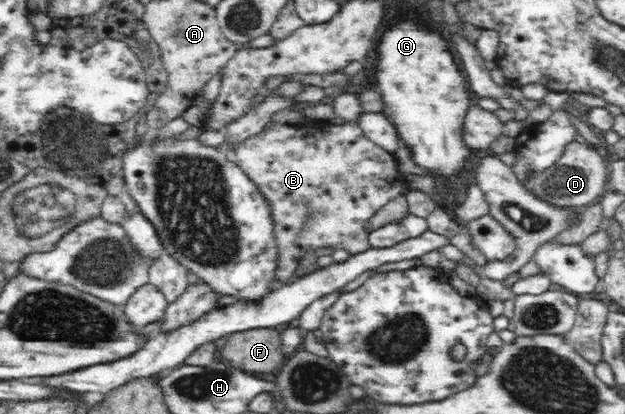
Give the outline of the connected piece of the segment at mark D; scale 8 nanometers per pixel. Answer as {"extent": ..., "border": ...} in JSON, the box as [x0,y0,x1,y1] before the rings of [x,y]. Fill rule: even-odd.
{"extent":[532,142,609,208],"border":[[[573,142],[567,146],[563,157],[554,166],[536,174],[532,180],[532,192],[554,205],[586,208],[600,201],[607,191],[609,167],[604,159],[605,153],[600,149],[589,144]]]}

